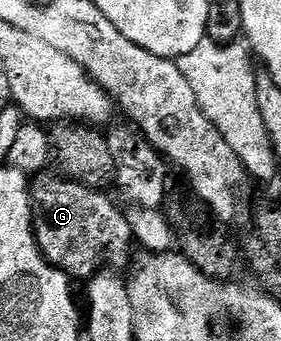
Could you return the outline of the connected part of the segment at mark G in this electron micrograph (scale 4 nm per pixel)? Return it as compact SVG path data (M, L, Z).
M42 173L37 176L30 184L30 208L32 209L32 221L34 222L34 236L38 242L38 248L42 251L42 256L48 260L50 266L60 269L65 275L69 275L71 280L78 281L78 279L83 279L83 281L89 281L94 278L95 275L99 274L103 270L102 262L105 261L106 255L110 258L111 268L122 269L126 262L130 259L130 250L136 247L136 240L133 235L132 226L130 226L127 219L127 212L125 210L118 208L112 200L109 199L109 194L103 193L101 191L94 191L91 187L86 187L83 183L76 183L72 179L67 179L61 174L55 173L55 175L50 175L51 173Z

